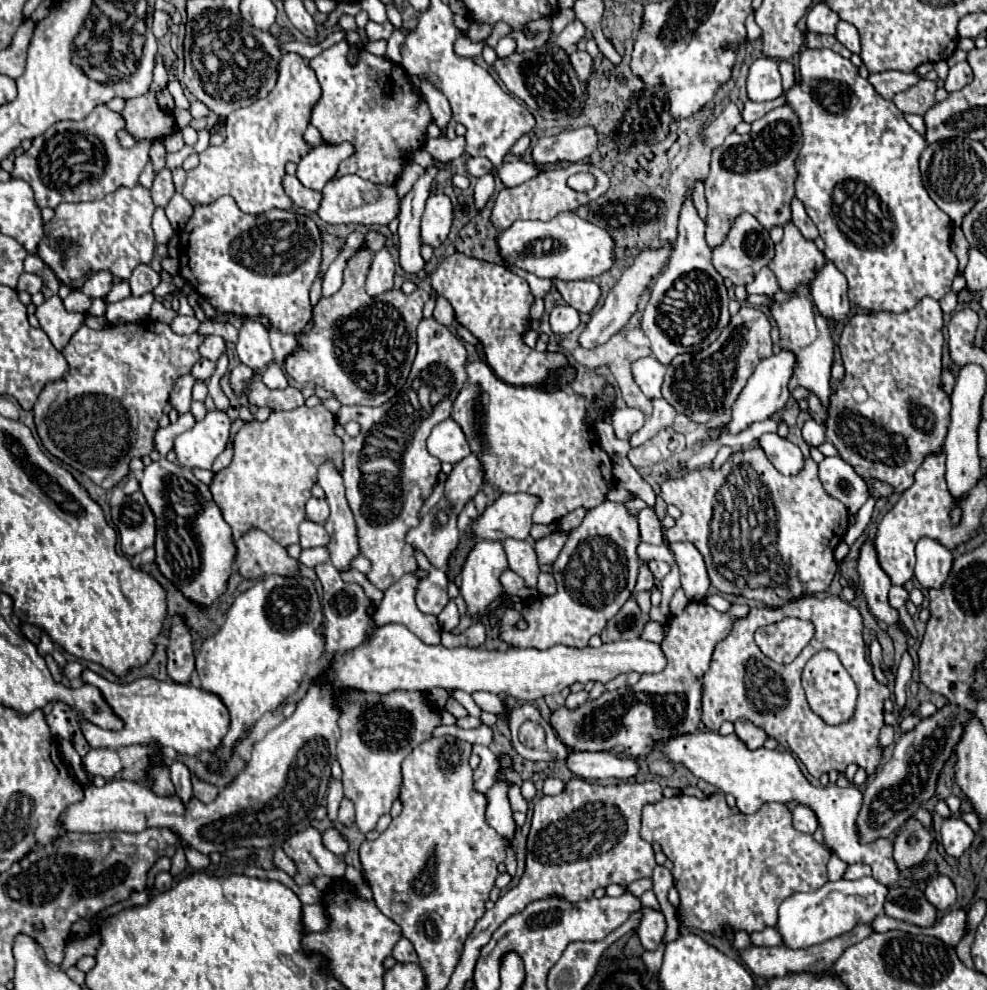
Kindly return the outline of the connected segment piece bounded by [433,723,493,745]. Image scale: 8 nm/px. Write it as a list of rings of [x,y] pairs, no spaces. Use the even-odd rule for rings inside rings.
[[[441,724],[433,730],[434,737],[443,735],[452,735],[456,739],[463,739],[467,743],[481,743],[481,745],[489,745],[493,741],[493,729],[489,725],[479,725],[477,729],[464,730],[457,725]]]

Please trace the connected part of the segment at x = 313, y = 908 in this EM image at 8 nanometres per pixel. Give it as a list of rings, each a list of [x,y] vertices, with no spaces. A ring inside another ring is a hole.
[[[305,905],[303,907],[303,925],[305,925],[305,931],[307,929],[313,933],[327,931],[329,919],[327,919],[325,907],[323,905]]]

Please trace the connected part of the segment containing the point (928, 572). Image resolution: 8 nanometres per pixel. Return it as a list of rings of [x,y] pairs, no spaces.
[[[921,537],[917,547],[917,565],[915,565],[915,577],[919,579],[923,589],[929,587],[941,587],[945,583],[951,561],[953,561],[953,551],[943,547],[937,539]]]

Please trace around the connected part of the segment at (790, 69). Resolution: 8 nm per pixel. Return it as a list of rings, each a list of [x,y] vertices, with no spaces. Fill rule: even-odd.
[[[781,61],[779,71],[783,75],[783,87],[789,87],[789,83],[793,83],[793,79],[795,79],[795,67],[789,61]]]

